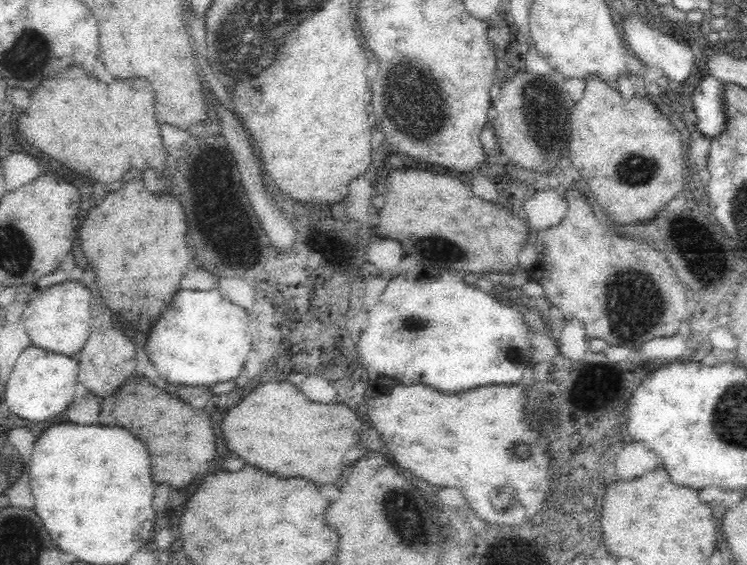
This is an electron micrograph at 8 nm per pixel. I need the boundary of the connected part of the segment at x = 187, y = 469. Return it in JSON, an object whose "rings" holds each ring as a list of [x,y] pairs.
{"rings":[[[135,370],[124,383],[100,400],[100,424],[118,424],[140,438],[150,452],[150,470],[154,482],[168,482],[172,488],[186,486],[198,474],[202,462],[214,456],[214,430],[204,410],[194,410],[180,398],[158,390]]]}

